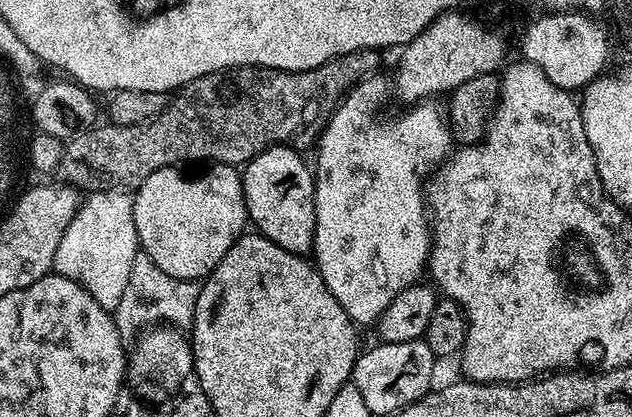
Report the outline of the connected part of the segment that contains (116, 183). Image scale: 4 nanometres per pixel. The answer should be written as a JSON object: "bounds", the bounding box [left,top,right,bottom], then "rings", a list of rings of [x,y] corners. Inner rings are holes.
{"bounds":[61,50,379,193],"rings":[[[363,50],[337,56],[334,60],[303,72],[249,67],[226,68],[223,72],[201,76],[181,89],[159,116],[153,116],[140,126],[116,126],[103,122],[70,137],[62,150],[61,179],[87,193],[137,190],[156,170],[177,165],[177,160],[210,160],[206,162],[211,165],[242,166],[261,154],[265,148],[274,148],[277,144],[299,150],[313,149],[318,137],[322,135],[322,128],[343,96],[361,80],[379,71],[378,56],[377,51]]]}

